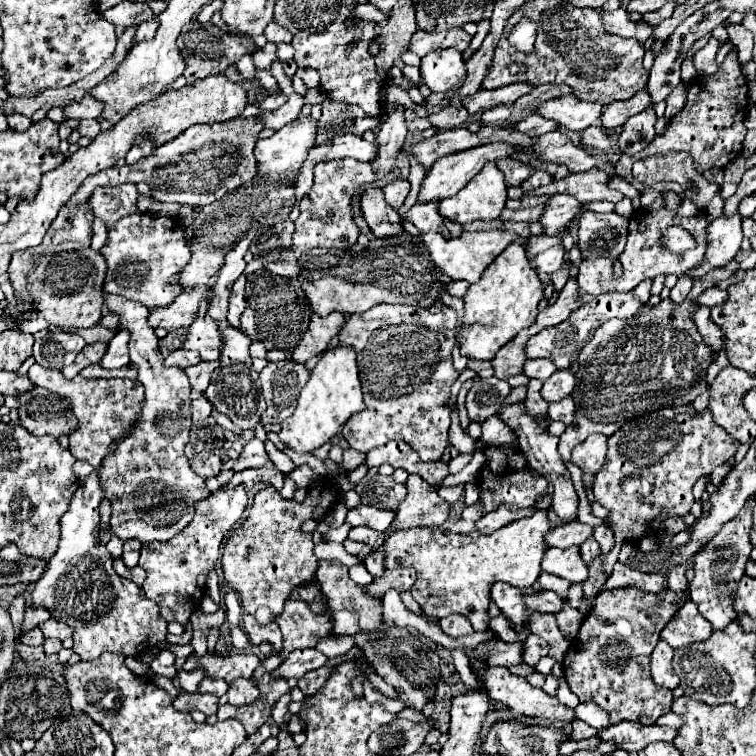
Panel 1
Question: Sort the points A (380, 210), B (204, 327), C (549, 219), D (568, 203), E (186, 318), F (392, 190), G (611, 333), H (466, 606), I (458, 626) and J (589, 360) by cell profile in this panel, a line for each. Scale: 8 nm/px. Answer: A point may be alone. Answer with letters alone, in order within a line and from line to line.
A
B
C D
E
F
G J
H
I

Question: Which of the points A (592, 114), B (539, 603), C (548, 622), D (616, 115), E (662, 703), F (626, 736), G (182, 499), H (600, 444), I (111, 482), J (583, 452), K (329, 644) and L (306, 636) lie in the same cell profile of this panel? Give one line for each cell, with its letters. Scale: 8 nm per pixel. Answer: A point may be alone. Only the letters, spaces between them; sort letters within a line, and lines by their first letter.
A
B
C
D
E
F
G I
H J
K
L

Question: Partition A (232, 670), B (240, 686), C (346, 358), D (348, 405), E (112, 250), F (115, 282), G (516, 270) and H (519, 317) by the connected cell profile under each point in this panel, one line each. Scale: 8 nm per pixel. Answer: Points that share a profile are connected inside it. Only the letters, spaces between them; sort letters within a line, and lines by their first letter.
A
B
C D
E F
G H

